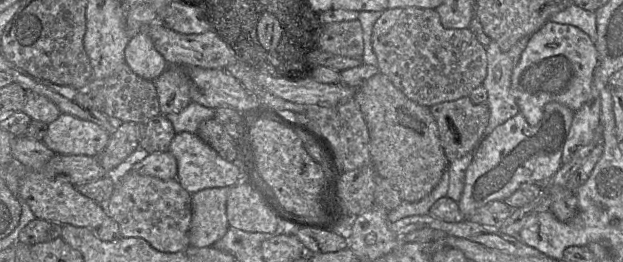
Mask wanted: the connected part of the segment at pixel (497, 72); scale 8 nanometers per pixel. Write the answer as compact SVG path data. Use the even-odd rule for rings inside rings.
M523 37L506 52L493 40L486 47L487 75L482 86L488 93L486 103L490 109L490 118L485 136L520 112L511 90L511 76L529 38Z

